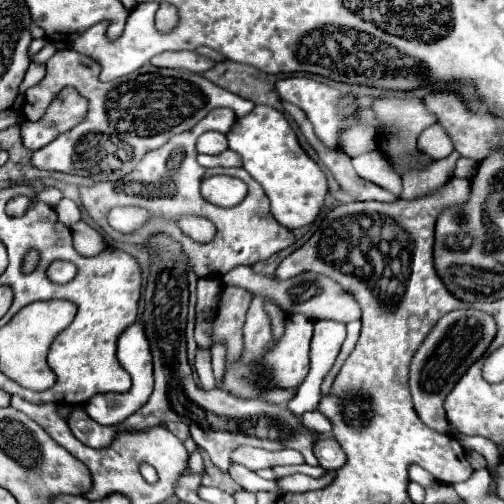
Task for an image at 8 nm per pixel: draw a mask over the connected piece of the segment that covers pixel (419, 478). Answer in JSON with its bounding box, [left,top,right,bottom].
[408,464,435,487]

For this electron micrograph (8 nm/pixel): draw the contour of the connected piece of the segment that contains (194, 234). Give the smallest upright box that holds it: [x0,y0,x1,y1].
[176,215,216,241]

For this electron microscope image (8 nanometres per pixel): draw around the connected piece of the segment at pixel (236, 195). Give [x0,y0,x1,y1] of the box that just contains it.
[202,175,244,207]

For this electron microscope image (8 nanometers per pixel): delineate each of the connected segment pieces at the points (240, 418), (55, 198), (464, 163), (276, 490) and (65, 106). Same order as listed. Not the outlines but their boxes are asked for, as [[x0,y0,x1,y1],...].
[[68,315,318,471],[38,189,62,207],[454,157,478,179],[228,463,280,495],[20,89,88,151]]

